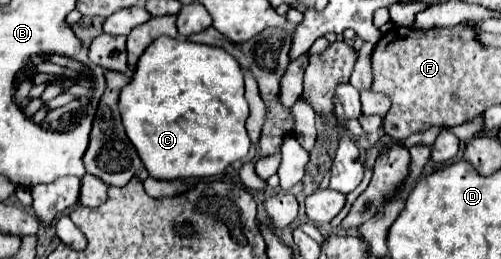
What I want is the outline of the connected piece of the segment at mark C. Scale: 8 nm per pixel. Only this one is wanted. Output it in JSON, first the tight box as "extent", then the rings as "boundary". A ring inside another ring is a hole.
{"extent":[120,38,250,180],"boundary":[[[156,38],[140,56],[132,82],[120,94],[120,114],[148,174],[158,180],[212,178],[250,150],[244,74],[222,48]]]}

